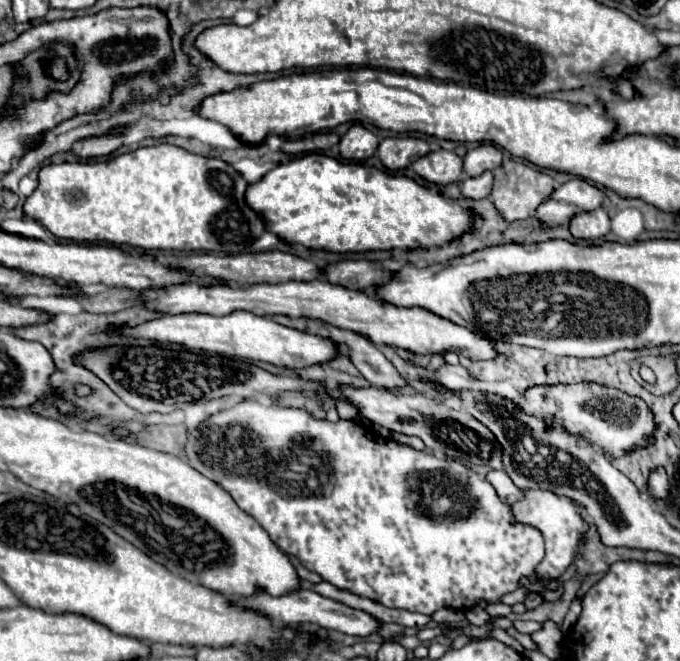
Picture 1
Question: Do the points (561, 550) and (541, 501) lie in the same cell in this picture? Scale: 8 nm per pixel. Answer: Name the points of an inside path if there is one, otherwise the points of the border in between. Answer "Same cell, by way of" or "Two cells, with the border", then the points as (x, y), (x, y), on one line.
Same cell, by way of (560, 538)

